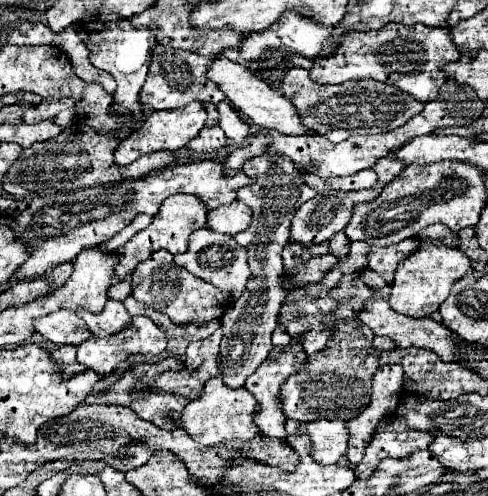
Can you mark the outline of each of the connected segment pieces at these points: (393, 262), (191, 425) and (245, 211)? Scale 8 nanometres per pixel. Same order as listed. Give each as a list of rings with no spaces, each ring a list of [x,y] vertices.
[[[414,238],[402,240],[402,242],[398,242],[398,244],[386,246],[386,248],[372,246],[372,252],[368,254],[368,268],[374,270],[374,272],[378,272],[388,284],[392,284],[392,282],[394,282],[396,266],[398,266],[406,256],[410,256],[410,252],[414,252],[414,248],[418,248],[418,244],[416,244]]]
[[[221,375],[210,379],[202,396],[188,402],[182,412],[182,428],[188,432],[188,436],[202,446],[220,446],[228,440],[252,440],[258,436],[258,428],[254,424],[254,406],[256,398],[246,388],[226,388]]]
[[[238,200],[208,212],[208,228],[228,236],[234,236],[246,230],[250,226],[250,220],[252,220],[250,208]]]

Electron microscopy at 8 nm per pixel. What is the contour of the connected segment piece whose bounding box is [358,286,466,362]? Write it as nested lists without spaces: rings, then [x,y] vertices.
[[[382,288],[382,290],[376,290],[372,294],[372,300],[368,300],[362,308],[362,312],[358,312],[358,318],[378,336],[388,336],[396,342],[398,348],[410,348],[410,346],[416,346],[416,348],[428,348],[432,352],[436,352],[442,360],[446,362],[452,362],[456,358],[460,358],[466,348],[462,342],[454,342],[454,332],[450,332],[450,328],[446,328],[444,324],[438,324],[434,322],[432,318],[406,318],[398,312],[394,312],[388,304],[388,294],[390,294],[390,288]]]

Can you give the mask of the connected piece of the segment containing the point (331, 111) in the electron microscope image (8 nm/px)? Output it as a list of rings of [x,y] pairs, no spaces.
[[[290,68],[282,84],[284,96],[296,106],[306,128],[316,130],[332,142],[342,142],[352,134],[384,134],[422,112],[424,104],[400,88],[394,88],[376,80],[350,80],[350,84],[318,84],[310,80],[310,72],[304,68]]]

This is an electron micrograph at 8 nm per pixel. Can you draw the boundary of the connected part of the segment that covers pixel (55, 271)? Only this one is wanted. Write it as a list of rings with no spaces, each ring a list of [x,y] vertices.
[[[58,264],[56,268],[52,268],[52,272],[48,274],[48,280],[54,284],[54,286],[62,286],[68,276],[72,272],[72,264]]]

